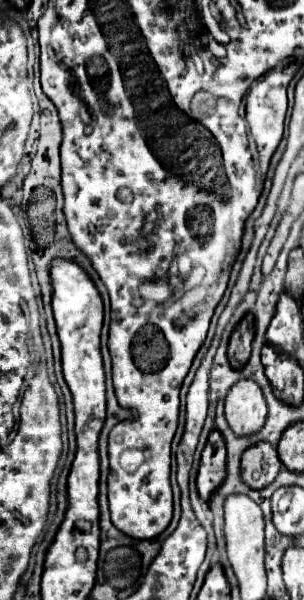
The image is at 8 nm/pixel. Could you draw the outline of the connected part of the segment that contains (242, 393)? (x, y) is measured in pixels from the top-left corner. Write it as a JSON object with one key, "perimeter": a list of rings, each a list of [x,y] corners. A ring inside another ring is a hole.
{"perimeter":[[[253,380],[237,382],[225,398],[225,418],[237,436],[249,436],[265,426],[267,402]]]}

